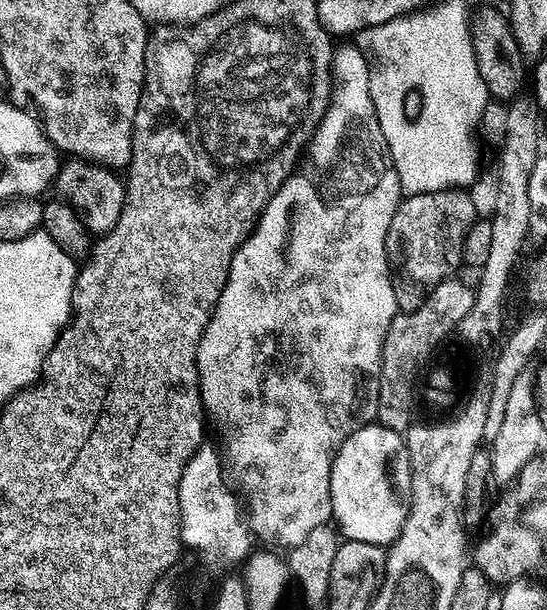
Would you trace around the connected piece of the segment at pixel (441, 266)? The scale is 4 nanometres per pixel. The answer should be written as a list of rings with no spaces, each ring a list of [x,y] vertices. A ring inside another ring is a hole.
[[[451,188],[440,192],[424,192],[403,197],[396,208],[396,216],[392,216],[392,225],[388,228],[386,251],[390,257],[390,269],[394,280],[394,291],[399,307],[403,311],[415,310],[445,278],[453,278],[459,273],[458,266],[463,265],[462,249],[464,236],[468,236],[468,228],[479,217],[480,211],[474,198],[462,188]]]

